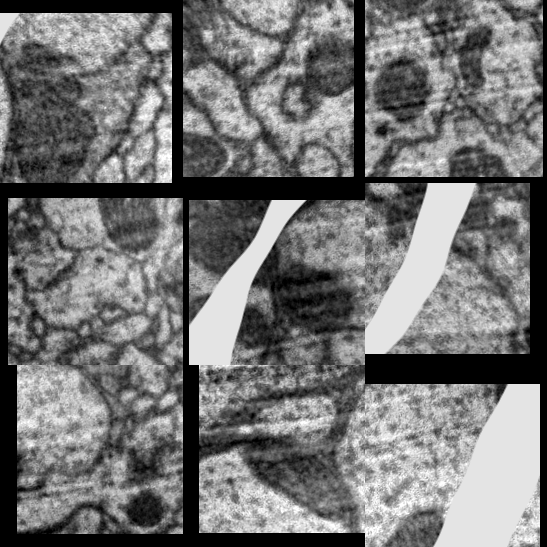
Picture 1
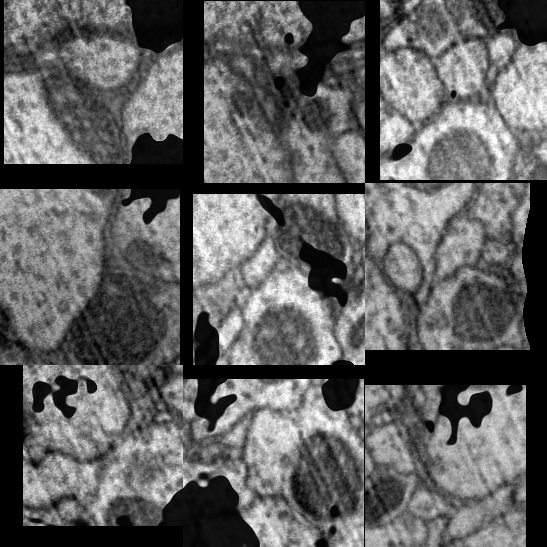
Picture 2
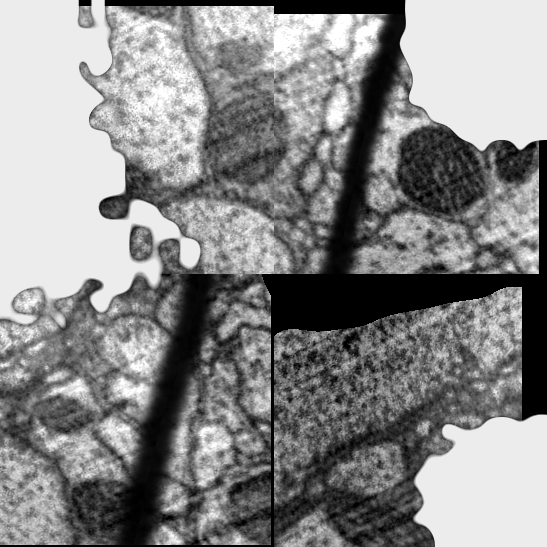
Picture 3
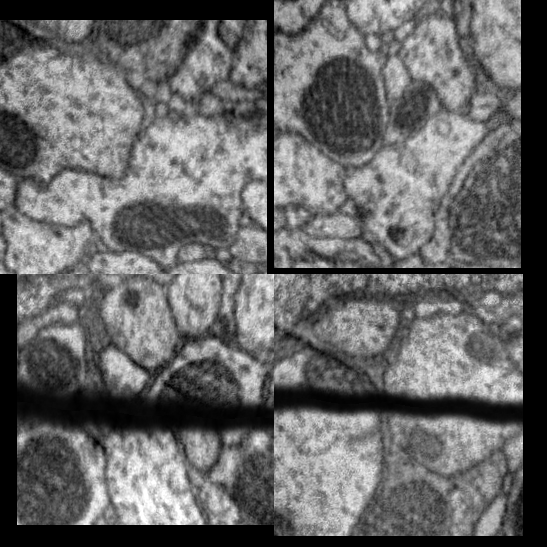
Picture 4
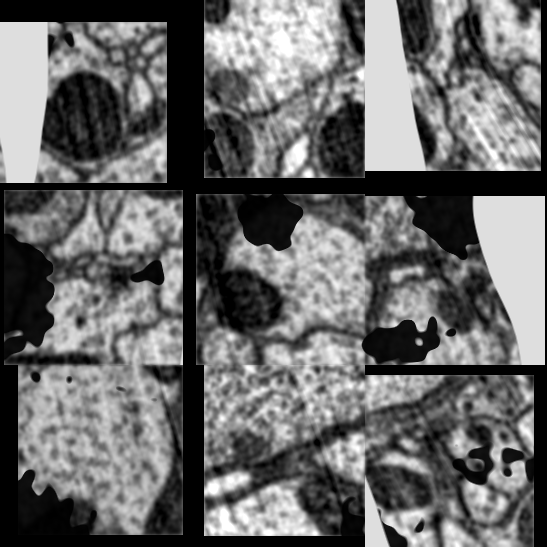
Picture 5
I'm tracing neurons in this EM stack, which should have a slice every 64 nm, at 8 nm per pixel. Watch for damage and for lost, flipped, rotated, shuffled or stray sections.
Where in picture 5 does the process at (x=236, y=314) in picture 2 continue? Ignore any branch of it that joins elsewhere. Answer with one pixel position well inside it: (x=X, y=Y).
(x=297, y=156)

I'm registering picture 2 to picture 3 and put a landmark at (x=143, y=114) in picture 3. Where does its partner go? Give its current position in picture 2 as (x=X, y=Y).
(x=35, y=272)

